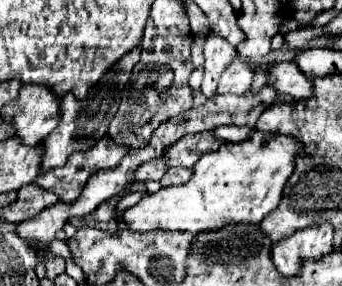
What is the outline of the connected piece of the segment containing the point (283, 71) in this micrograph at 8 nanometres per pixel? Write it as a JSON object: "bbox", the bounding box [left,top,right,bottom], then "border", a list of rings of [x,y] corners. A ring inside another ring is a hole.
{"bbox":[267,62,313,100],"border":[[[279,62],[267,72],[267,84],[275,86],[277,92],[289,94],[295,100],[307,100],[313,96],[313,84],[305,78],[295,62]]]}

